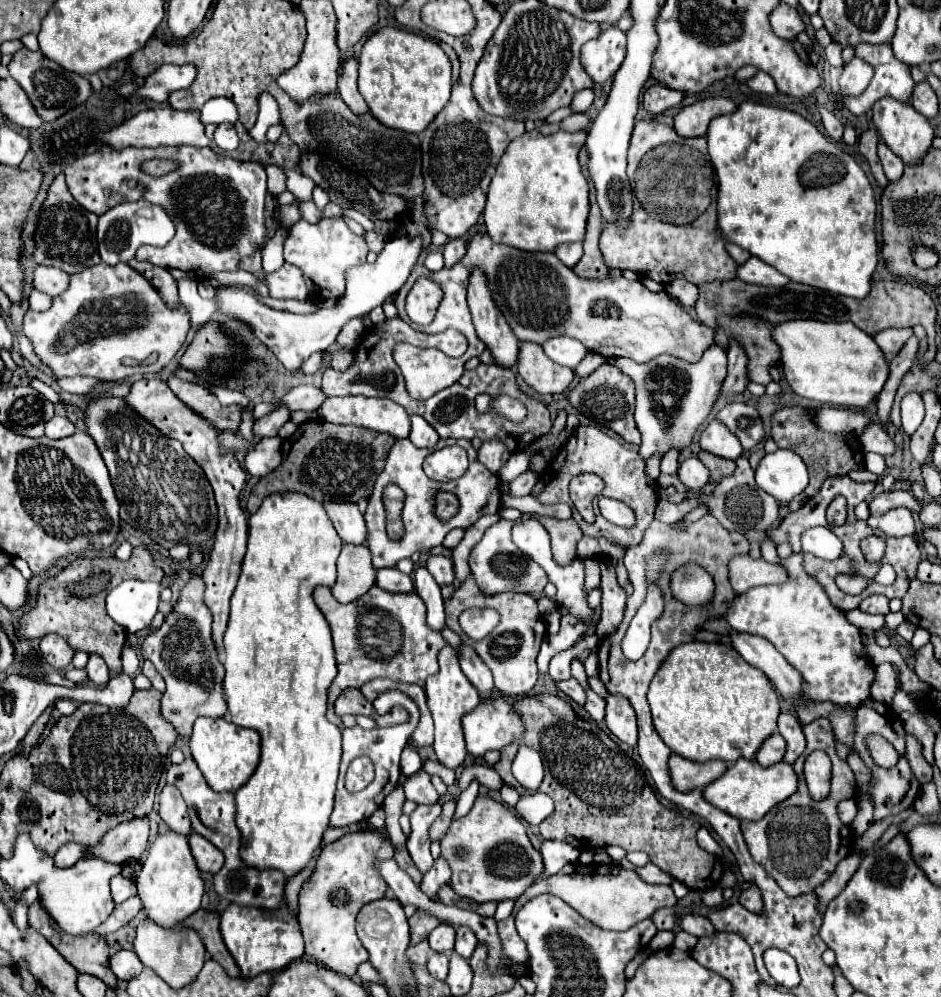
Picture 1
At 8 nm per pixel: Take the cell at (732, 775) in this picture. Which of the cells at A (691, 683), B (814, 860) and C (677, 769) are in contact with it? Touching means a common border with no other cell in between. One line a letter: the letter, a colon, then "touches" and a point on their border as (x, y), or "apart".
A: touches (756, 760)
B: touches (779, 802)
C: touches (716, 778)

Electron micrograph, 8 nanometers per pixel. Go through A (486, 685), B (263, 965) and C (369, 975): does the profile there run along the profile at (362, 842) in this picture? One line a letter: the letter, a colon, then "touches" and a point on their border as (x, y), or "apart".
A: apart
B: touches (302, 937)
C: touches (359, 966)

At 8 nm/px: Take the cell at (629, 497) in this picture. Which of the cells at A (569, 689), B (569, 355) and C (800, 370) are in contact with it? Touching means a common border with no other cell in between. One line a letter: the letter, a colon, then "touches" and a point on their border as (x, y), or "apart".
A: apart
B: apart
C: apart

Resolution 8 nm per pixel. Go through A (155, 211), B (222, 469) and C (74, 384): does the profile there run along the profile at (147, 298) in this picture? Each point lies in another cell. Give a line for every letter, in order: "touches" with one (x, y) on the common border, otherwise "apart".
A: touches (115, 264)
B: touches (145, 376)
C: touches (81, 375)

